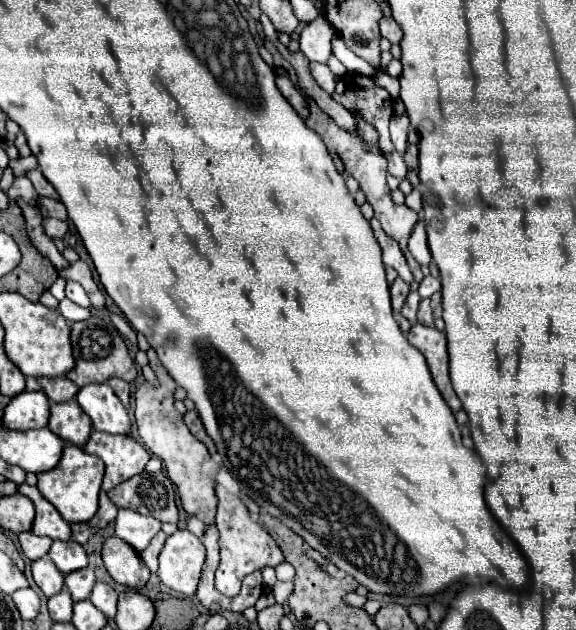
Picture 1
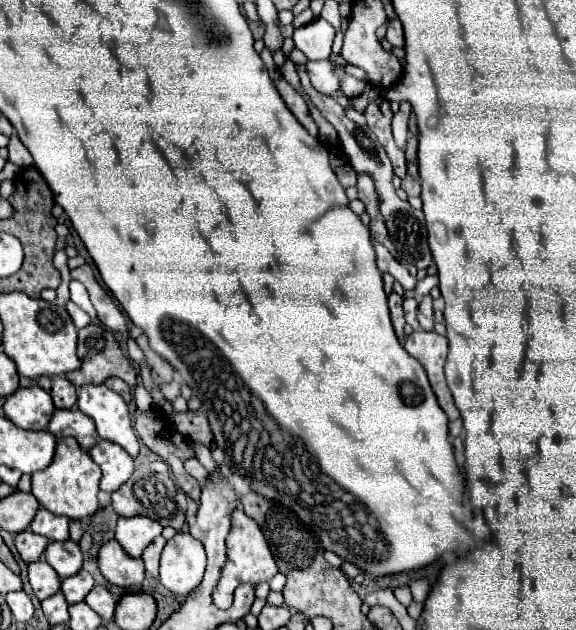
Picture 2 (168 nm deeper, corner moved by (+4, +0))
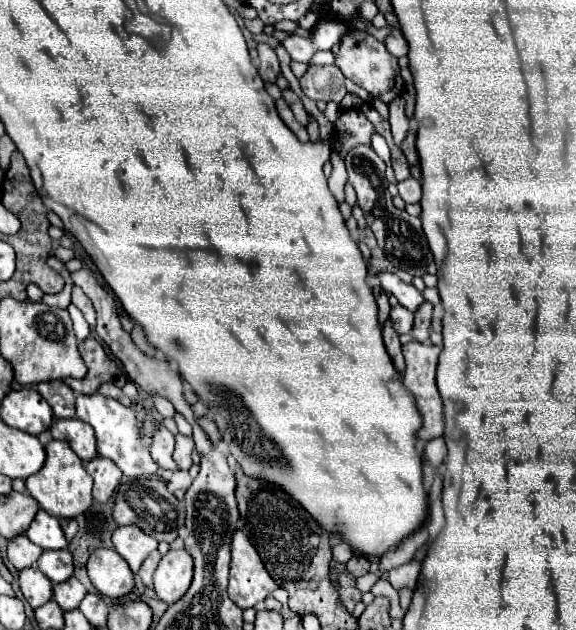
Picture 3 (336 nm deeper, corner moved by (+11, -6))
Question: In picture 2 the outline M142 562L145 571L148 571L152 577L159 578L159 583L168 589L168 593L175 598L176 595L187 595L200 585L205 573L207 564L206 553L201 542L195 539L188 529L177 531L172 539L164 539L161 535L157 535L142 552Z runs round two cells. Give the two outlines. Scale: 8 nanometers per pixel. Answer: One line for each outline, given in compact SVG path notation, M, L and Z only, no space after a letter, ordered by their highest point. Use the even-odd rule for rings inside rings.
M186 528L177 531L172 539L166 541L161 553L159 583L168 589L172 597L187 597L202 582L206 564L202 543Z
M162 534L157 535L157 537L145 547L144 552L142 552L141 558L145 566L145 571L148 571L152 577L159 578L160 558L166 541L167 540L162 537Z

